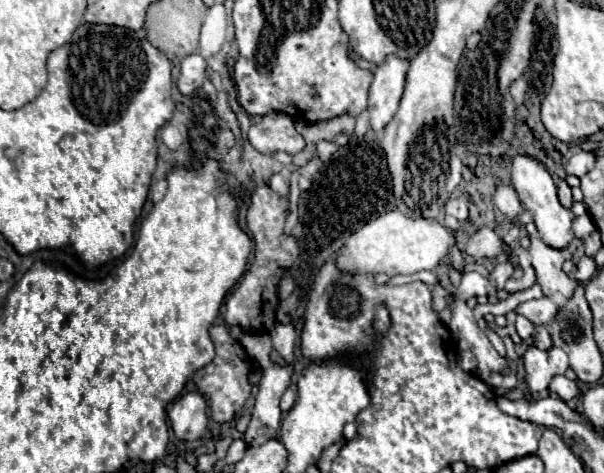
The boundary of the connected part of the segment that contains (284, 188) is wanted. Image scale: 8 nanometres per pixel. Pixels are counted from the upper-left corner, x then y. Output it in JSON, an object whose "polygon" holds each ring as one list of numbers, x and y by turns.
{"polygon":[[275,174,273,176,273,180,271,180,271,188,287,202,287,196,289,196,289,184,279,176,279,174]]}

